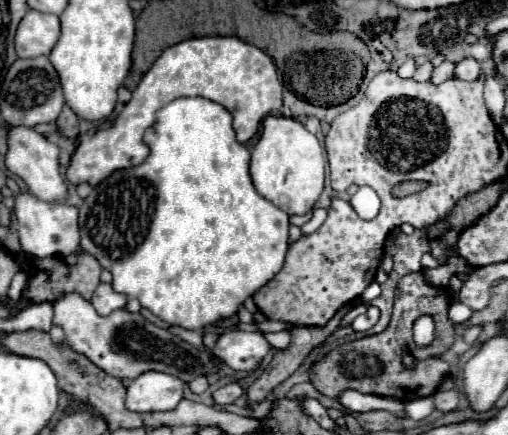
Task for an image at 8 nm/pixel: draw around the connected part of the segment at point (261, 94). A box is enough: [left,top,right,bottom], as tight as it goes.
[66,36,282,186]

